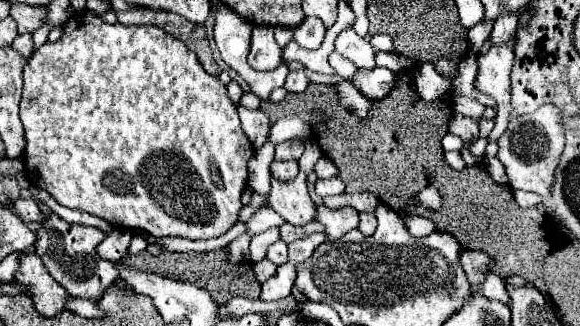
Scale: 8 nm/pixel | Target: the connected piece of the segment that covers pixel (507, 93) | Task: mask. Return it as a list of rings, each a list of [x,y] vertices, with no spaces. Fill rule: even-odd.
[[[515,38],[503,46],[491,46],[485,54],[477,56],[479,70],[475,88],[497,102],[496,124],[488,141],[498,140],[506,131],[511,109],[510,72],[515,60]]]

